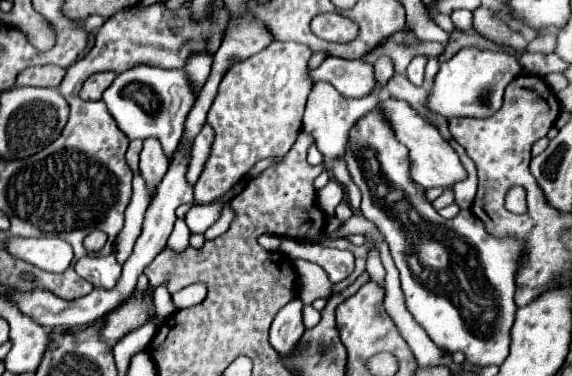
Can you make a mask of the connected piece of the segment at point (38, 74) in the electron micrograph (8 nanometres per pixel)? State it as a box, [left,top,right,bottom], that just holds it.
[17,66,65,88]

